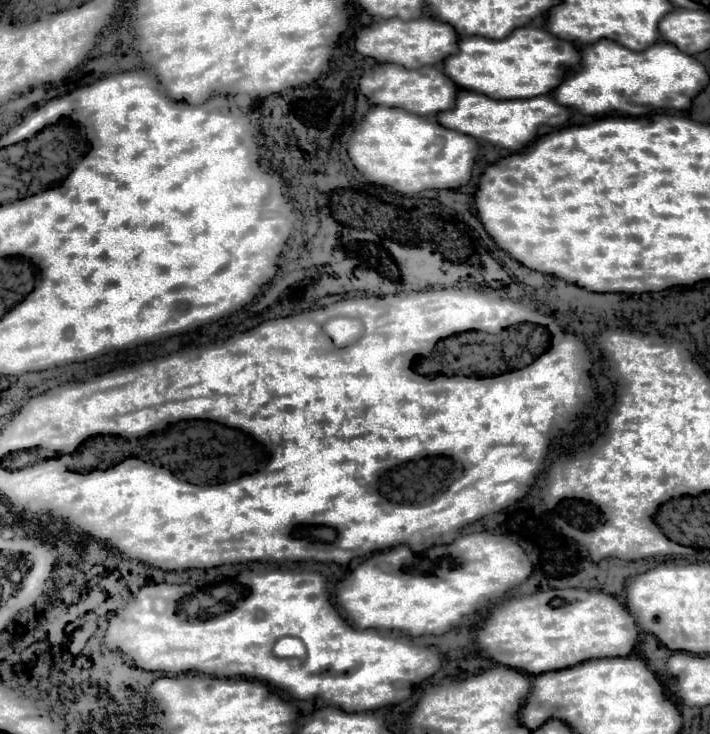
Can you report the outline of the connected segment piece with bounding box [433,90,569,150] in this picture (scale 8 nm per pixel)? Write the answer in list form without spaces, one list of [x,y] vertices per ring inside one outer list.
[[[459,90],[455,106],[445,112],[435,114],[433,118],[443,128],[453,128],[461,134],[473,136],[475,140],[489,142],[493,146],[507,148],[507,150],[521,150],[533,140],[533,136],[537,134],[537,128],[541,124],[559,128],[567,122],[569,112],[567,112],[567,108],[561,108],[561,104],[557,104],[551,94],[523,98],[523,100],[493,100],[493,98],[479,94],[479,92]]]

